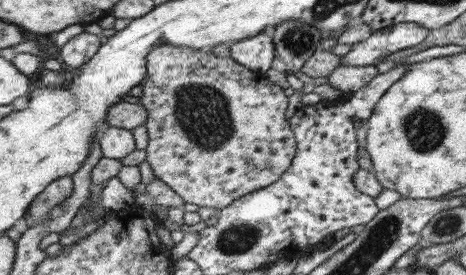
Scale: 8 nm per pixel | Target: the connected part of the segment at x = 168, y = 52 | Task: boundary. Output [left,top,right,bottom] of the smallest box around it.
[138,43,295,210]

